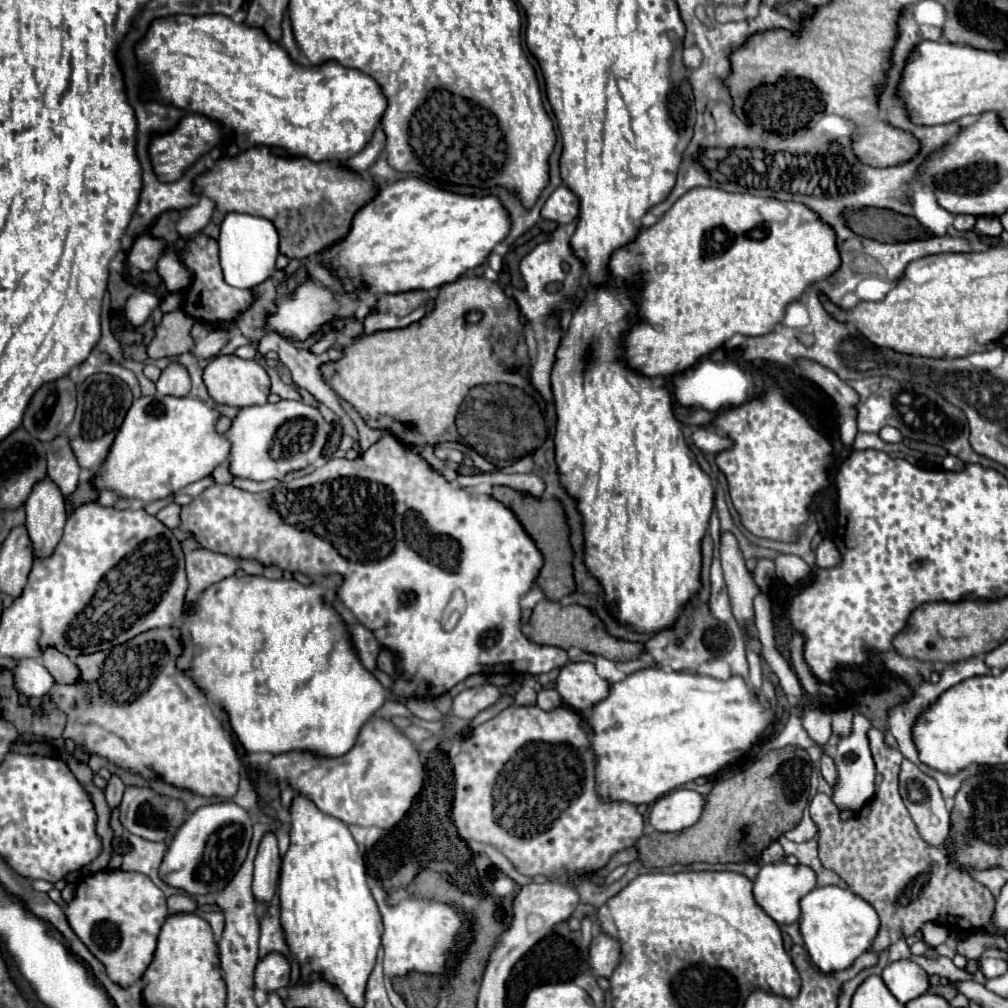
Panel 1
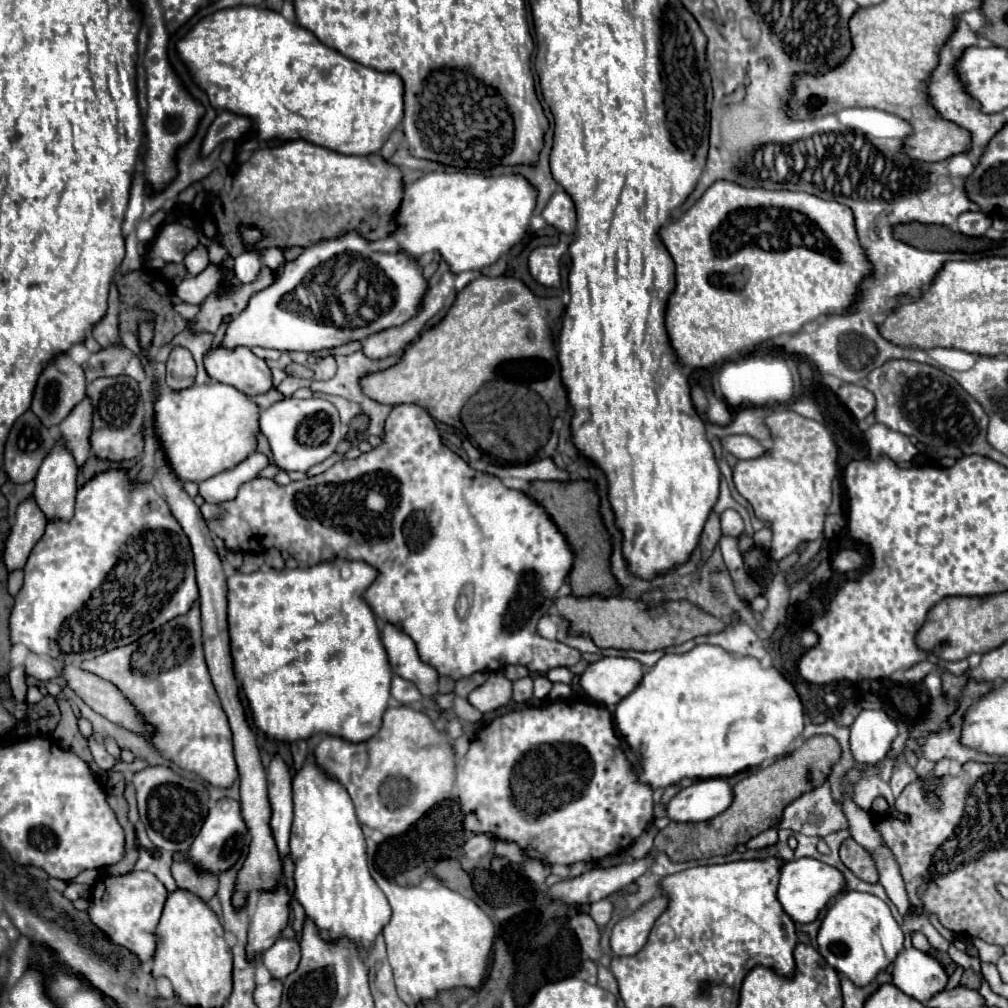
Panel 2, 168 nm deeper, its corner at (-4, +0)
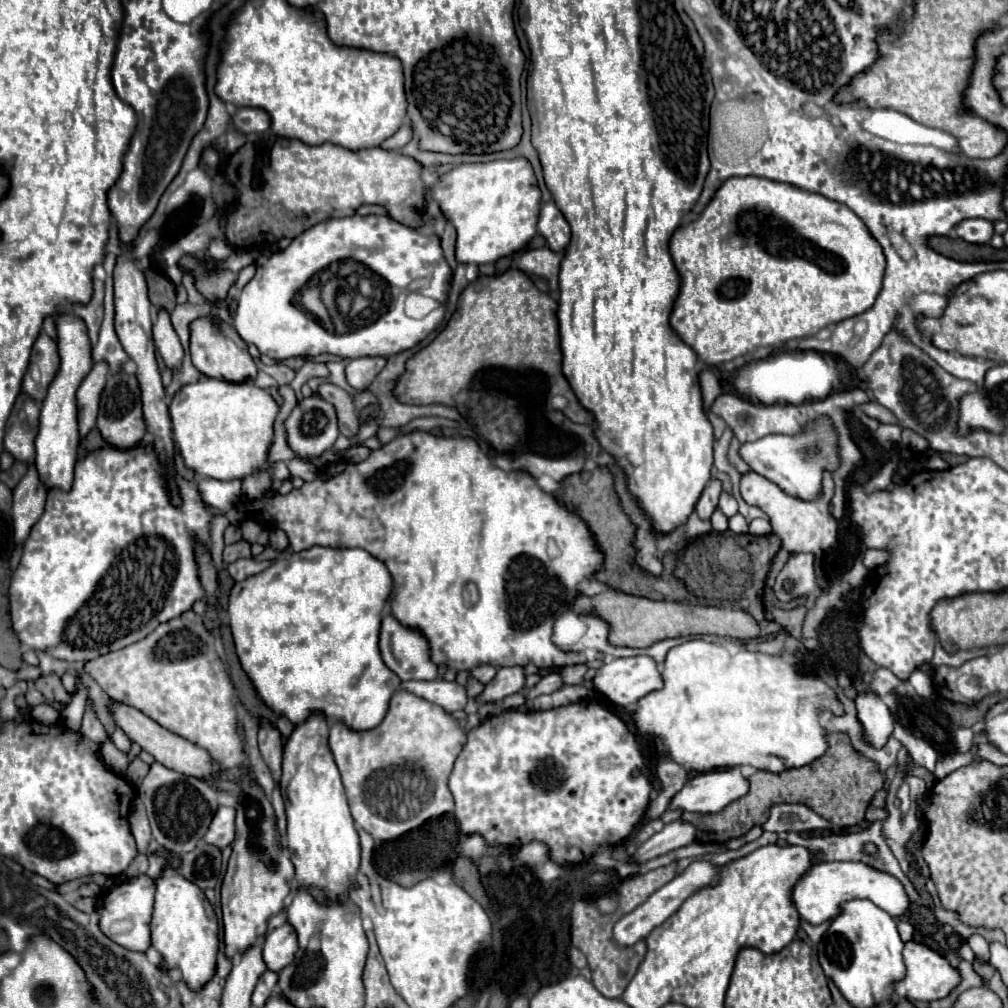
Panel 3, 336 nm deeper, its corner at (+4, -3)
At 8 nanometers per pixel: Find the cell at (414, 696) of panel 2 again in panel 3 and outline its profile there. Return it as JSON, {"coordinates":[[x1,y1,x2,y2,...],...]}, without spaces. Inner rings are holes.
{"coordinates":[[410,680,410,682,402,682,400,688,416,694,420,698,426,698,426,700,442,706,448,712,462,710,468,702,466,688,458,682,444,682,444,680,416,682,416,680]]}

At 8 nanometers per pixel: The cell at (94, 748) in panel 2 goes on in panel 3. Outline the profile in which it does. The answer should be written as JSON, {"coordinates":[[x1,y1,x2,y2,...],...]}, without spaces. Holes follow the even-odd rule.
{"coordinates":[[116,726,116,730,114,730,114,734,112,734,112,742,116,744,116,747,123,753,128,753,132,742,130,741,130,738]]}

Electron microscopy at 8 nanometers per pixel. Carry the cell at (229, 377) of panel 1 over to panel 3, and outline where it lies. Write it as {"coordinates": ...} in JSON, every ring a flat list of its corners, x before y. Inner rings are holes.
{"coordinates":[[206,316,190,322,190,354,194,366,208,378,218,378,226,382,244,382,256,376,256,364,248,354,246,342,236,334,232,324,226,324,218,318]]}

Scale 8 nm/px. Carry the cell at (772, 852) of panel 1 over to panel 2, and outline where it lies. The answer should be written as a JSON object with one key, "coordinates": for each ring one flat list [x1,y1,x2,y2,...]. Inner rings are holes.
{"coordinates":[[768,829,760,835,756,835,754,839,750,839,746,843,748,849,764,849,764,847,770,847,770,845,776,845,778,843,778,829]]}

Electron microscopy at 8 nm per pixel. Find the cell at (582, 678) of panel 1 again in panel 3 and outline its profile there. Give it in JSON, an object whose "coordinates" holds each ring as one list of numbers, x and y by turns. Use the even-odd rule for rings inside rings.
{"coordinates":[[648,656,616,658,604,664,596,678,596,690,602,692,610,702,630,708,646,694,664,686,658,662]]}

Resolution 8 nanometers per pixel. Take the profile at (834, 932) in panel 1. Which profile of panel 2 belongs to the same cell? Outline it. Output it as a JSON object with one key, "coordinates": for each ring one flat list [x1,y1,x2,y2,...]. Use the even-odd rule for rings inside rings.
{"coordinates":[[846,891,826,909,816,941,826,963,860,987,868,985,876,973,886,969,904,949,904,933,894,921,888,905,882,899,860,891]]}

